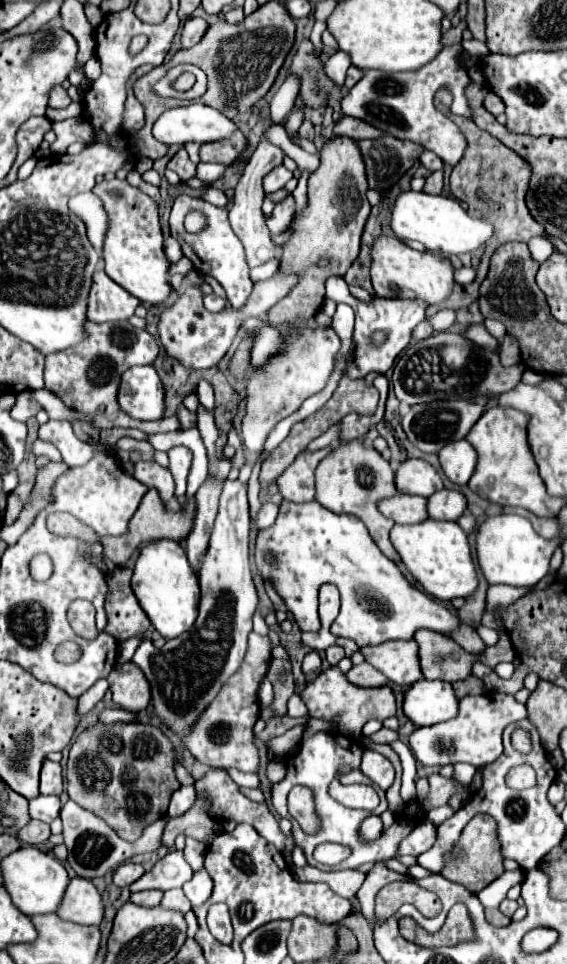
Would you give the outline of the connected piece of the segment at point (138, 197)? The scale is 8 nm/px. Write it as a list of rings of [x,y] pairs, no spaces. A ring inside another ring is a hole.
[[[117,177],[113,181],[97,183],[93,187],[93,193],[103,201],[109,217],[109,227],[103,241],[105,273],[143,303],[159,305],[171,293],[169,261],[163,253],[163,237],[157,219],[159,205],[137,187],[131,187],[127,179],[121,181]],[[111,191],[121,191],[123,197],[113,197]]]

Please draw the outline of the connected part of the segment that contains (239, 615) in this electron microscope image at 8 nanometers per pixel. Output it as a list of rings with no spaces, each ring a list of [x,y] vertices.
[[[225,481],[223,485],[219,515],[209,549],[203,557],[199,583],[201,601],[195,625],[187,633],[169,639],[163,649],[155,649],[153,643],[145,639],[131,659],[151,683],[157,717],[163,719],[179,739],[193,729],[197,717],[241,665],[247,649],[247,635],[251,633],[251,617],[257,609],[257,591],[249,569],[247,485],[239,481]]]

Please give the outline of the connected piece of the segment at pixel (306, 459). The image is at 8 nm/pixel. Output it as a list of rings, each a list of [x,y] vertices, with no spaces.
[[[331,447],[319,451],[305,451],[297,455],[297,459],[275,481],[283,499],[301,503],[301,501],[311,501],[315,497],[313,471],[329,451]]]

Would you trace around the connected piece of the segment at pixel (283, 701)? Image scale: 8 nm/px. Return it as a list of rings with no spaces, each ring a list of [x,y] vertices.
[[[273,659],[269,663],[267,679],[273,683],[275,703],[271,705],[271,709],[263,709],[261,711],[261,717],[265,721],[273,719],[273,717],[283,717],[287,713],[287,699],[293,695],[293,687],[295,687],[293,673],[291,673],[291,661]]]

